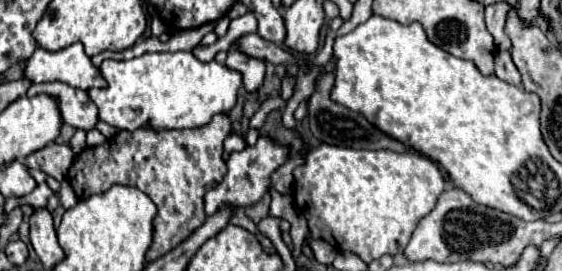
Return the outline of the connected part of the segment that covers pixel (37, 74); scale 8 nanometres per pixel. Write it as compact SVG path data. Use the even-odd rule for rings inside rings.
M73 43L61 51L47 51L37 47L35 53L25 61L23 77L31 83L63 81L77 89L105 87L105 79L99 69L91 63L81 43Z

